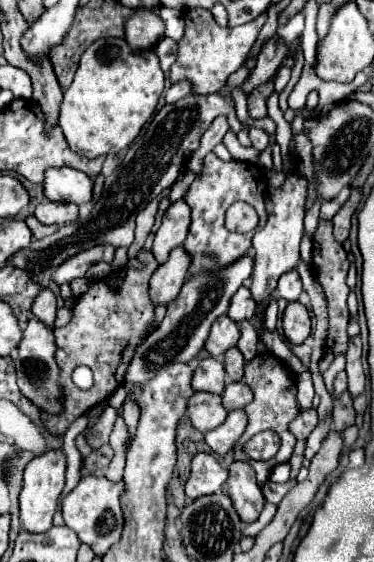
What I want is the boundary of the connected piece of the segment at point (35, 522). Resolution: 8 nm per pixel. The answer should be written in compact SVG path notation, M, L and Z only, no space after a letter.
M47 451L41 457L35 457L23 475L23 489L19 493L21 503L21 529L27 533L45 533L53 527L53 515L57 511L59 495L65 485L65 453Z

